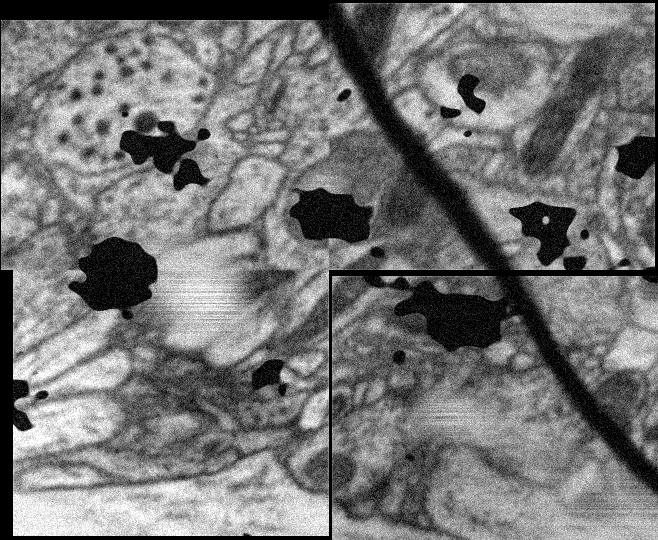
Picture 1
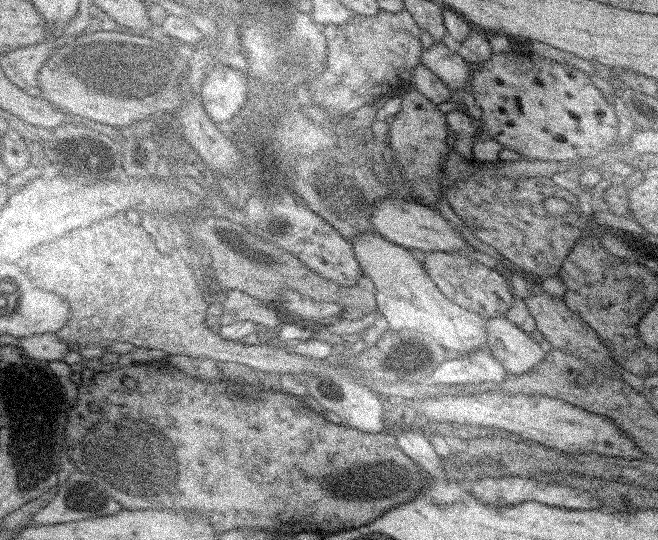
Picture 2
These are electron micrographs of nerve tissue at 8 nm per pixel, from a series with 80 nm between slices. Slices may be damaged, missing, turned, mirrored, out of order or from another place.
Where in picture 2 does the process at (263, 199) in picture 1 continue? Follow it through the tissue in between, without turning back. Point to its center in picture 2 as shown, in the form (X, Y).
(417, 135)

